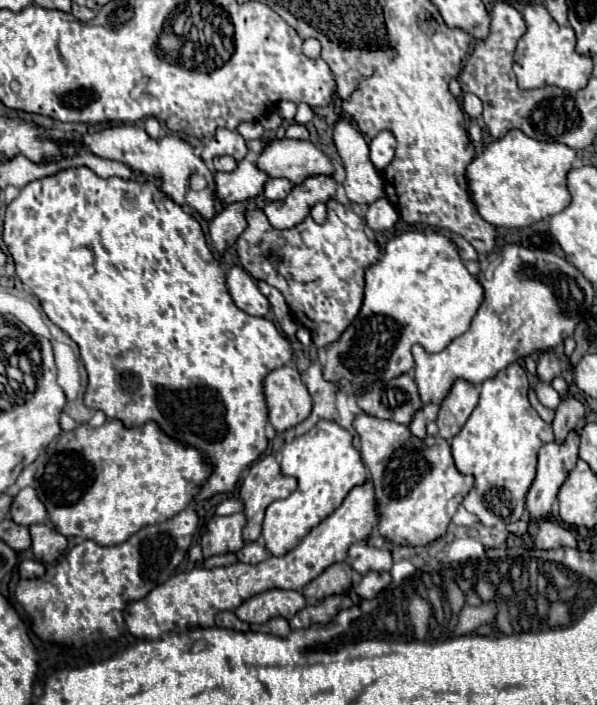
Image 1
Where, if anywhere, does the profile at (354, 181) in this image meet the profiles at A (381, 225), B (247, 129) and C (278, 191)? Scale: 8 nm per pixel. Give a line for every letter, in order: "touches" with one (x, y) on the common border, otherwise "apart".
A: touches (376, 199)
B: apart
C: apart

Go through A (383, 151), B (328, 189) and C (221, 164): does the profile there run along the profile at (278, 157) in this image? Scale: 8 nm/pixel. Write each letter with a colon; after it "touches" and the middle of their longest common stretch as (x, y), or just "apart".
A: apart
B: touches (312, 176)
C: apart

